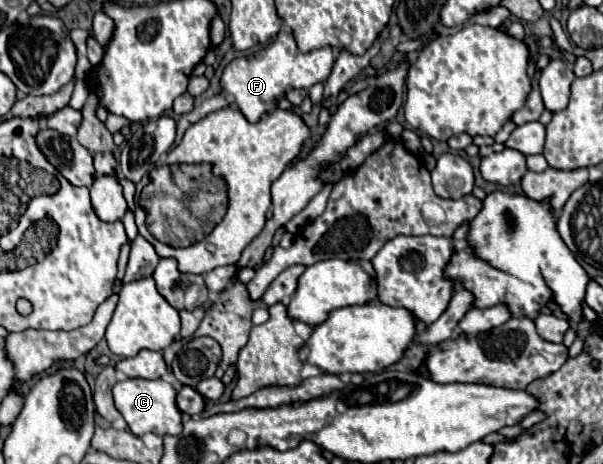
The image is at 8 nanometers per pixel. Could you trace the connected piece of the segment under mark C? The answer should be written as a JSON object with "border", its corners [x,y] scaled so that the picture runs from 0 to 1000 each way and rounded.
{"border":[[[211,815],[187,832],[191,875],[214,914],[214,927],[224,940],[237,940],[240,931],[254,931],[260,940],[294,940],[303,927],[303,888],[297,888],[290,866],[290,836],[274,819],[237,819],[237,815]]]}

